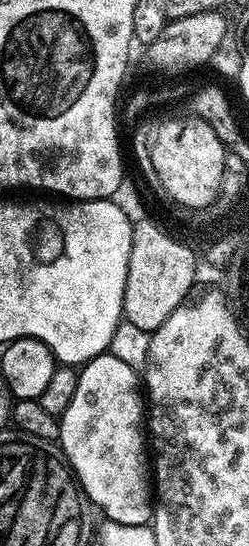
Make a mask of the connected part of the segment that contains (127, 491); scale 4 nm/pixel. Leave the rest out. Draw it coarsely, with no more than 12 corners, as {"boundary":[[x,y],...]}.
{"boundary":[[78,371],[57,442],[79,488],[120,525],[152,519],[140,375]]}

